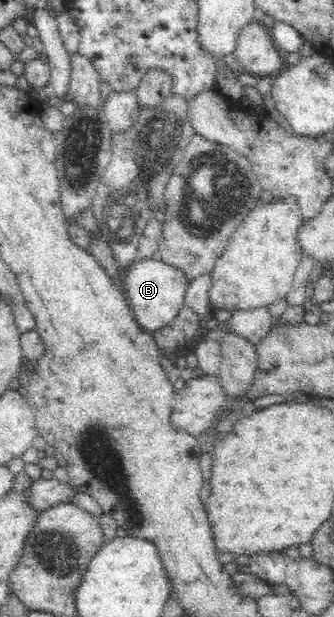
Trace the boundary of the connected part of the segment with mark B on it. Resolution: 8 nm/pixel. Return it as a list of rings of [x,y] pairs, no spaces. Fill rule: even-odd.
[[[140,256],[123,273],[123,291],[134,318],[143,331],[154,332],[176,319],[184,306],[184,297],[189,281],[178,267],[164,263],[155,257]]]

